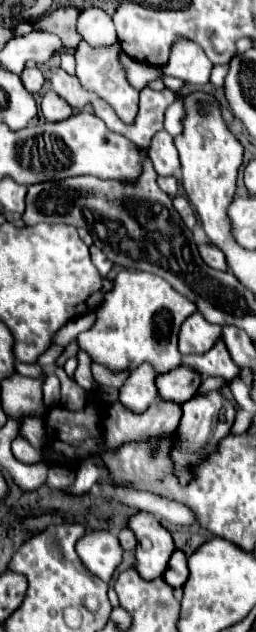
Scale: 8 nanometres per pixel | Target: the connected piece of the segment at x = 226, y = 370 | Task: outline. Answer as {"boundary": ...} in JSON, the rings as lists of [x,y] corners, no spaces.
{"boundary":[[[218,341],[218,345],[212,347],[208,353],[184,355],[182,363],[186,367],[192,367],[202,379],[222,377],[226,383],[224,383],[224,387],[220,387],[220,393],[226,393],[226,397],[230,397],[230,401],[234,401],[228,385],[238,375],[238,365],[232,361],[232,357],[230,357],[230,353],[222,341]]]}

